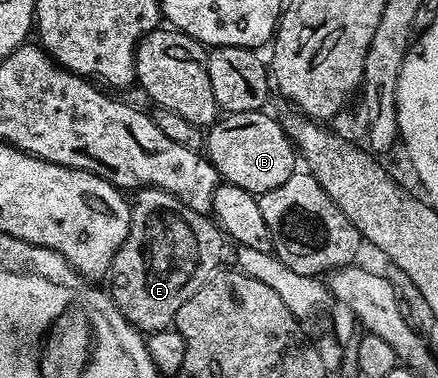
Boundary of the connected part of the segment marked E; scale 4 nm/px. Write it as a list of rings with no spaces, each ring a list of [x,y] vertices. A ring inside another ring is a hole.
[[[156,186],[140,189],[136,194],[129,232],[117,256],[113,256],[109,293],[125,320],[149,335],[154,330],[168,329],[181,304],[220,269],[225,235],[208,215],[193,212],[193,208]]]

